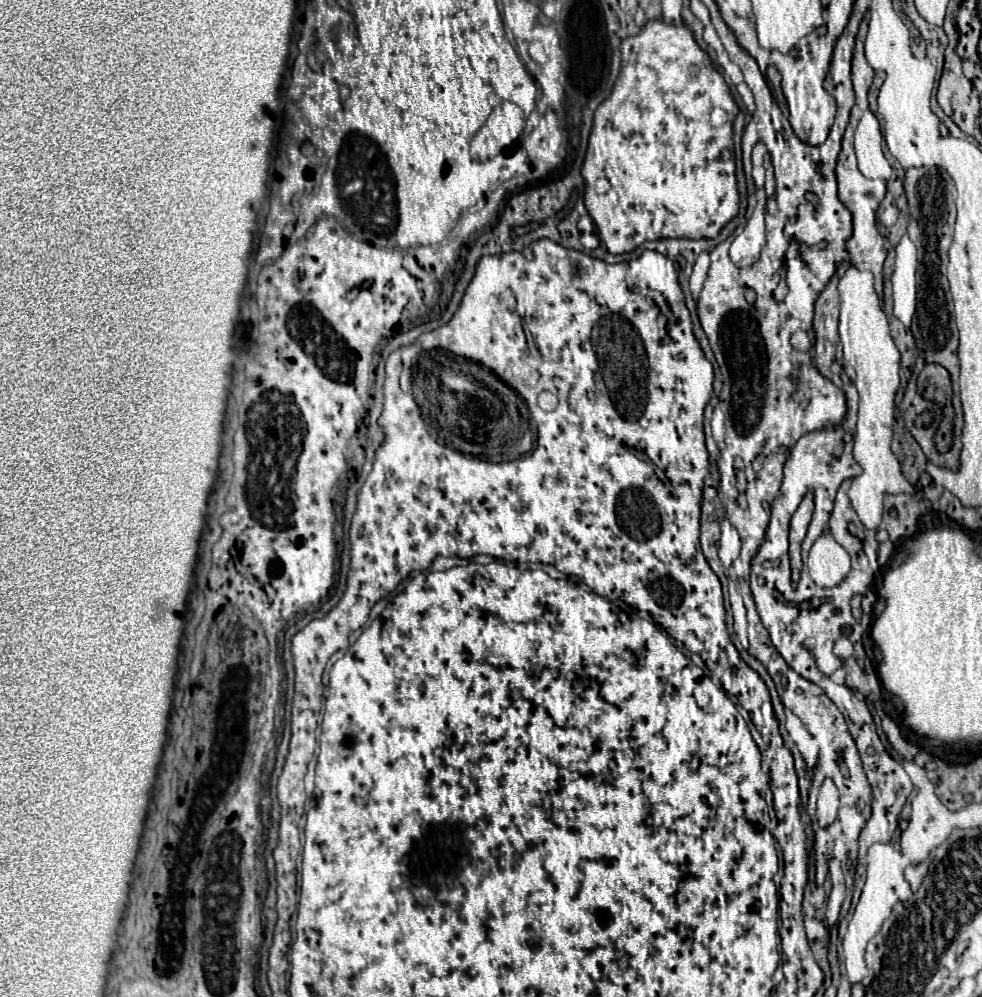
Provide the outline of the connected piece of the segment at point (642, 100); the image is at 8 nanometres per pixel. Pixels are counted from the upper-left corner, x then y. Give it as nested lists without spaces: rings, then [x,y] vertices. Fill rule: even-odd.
[[[649,21],[635,37],[621,43],[623,67],[611,95],[597,107],[593,129],[581,175],[585,179],[585,207],[597,227],[601,243],[611,255],[633,251],[645,241],[663,237],[713,239],[725,223],[739,211],[739,193],[735,181],[735,161],[719,165],[721,151],[729,147],[731,125],[737,115],[737,105],[727,83],[711,65],[707,53],[699,49],[693,33],[685,25],[669,25]],[[713,107],[723,107],[729,121],[721,129],[709,125]]]

